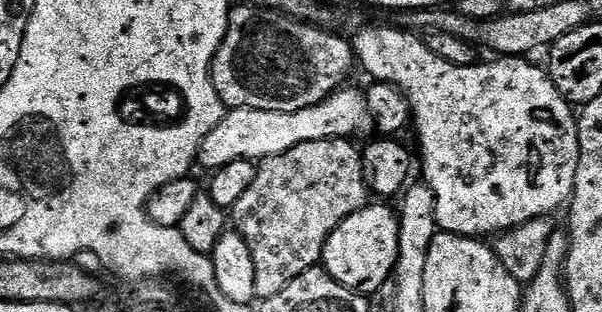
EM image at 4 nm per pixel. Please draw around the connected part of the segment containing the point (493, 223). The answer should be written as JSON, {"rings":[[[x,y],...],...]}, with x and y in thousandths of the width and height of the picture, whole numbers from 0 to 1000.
{"rings":[[[658,80],[648,87],[606,87],[593,115],[585,115],[583,147],[591,199],[615,244],[615,256],[628,266],[646,266],[651,279],[661,279],[671,292],[683,359],[683,394],[693,404],[693,433],[699,442],[699,497],[696,484],[696,532],[704,561],[703,587],[713,599],[721,625],[721,683],[726,699],[728,731],[734,744],[749,753],[776,753],[781,760],[824,760],[836,740],[847,740],[850,728],[869,721],[884,702],[894,702],[904,689],[917,692],[940,660],[952,635],[952,596],[955,593],[955,554],[962,542],[962,439],[958,436],[960,372],[953,346],[922,285],[910,224],[904,212],[890,215],[879,202],[872,183],[826,183],[821,202],[794,196],[781,215],[749,208],[749,196],[736,196],[736,183],[723,183],[716,157],[709,157],[704,122],[698,109],[678,93],[668,93]]]}

